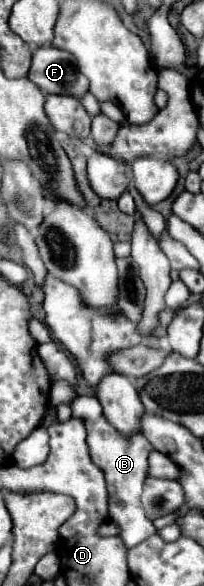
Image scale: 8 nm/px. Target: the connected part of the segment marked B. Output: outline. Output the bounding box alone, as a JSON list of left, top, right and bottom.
[72,396,156,548]

